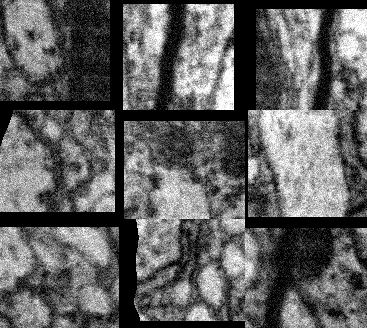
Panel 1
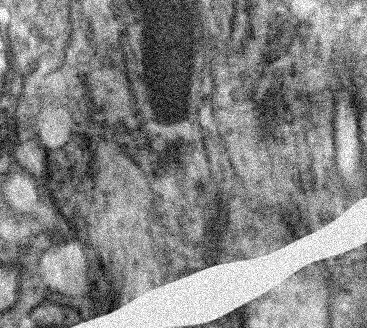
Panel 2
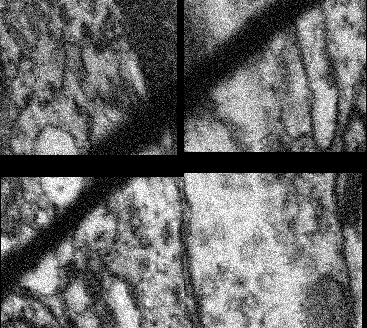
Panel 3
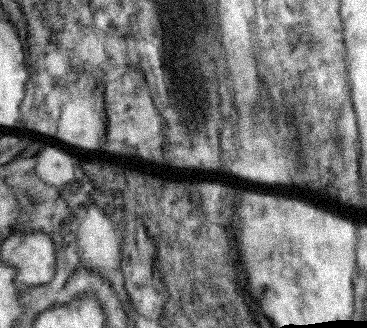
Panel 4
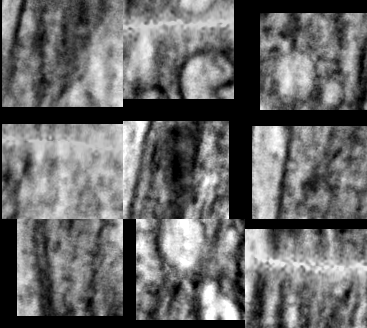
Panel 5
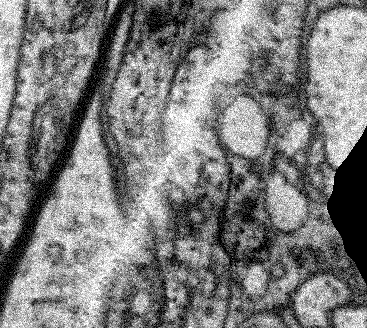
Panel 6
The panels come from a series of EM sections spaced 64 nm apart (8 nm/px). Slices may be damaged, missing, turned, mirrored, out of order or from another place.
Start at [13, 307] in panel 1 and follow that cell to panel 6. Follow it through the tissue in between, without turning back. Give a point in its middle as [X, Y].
[313, 302]

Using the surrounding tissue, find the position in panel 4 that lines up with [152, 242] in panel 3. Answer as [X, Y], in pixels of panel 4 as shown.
[205, 210]

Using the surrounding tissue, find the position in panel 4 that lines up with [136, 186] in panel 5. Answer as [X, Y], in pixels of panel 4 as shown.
[221, 46]

